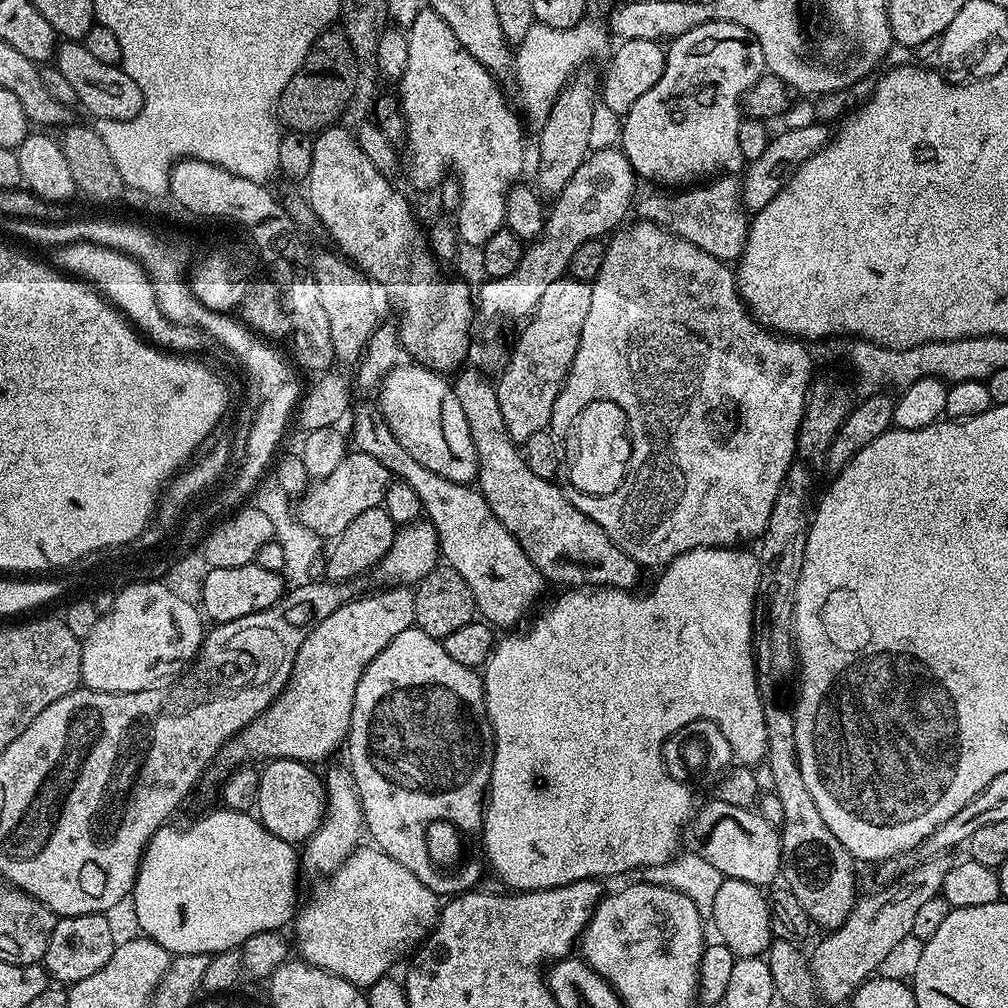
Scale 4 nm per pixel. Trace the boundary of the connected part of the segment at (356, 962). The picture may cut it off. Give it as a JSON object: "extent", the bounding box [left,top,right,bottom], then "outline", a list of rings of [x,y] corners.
{"extent":[294,846,441,988],"outline":[[[365,846],[359,847],[356,851],[352,852],[351,855],[325,879],[327,880],[326,882],[317,886],[306,908],[304,910],[302,908],[294,920],[294,925],[296,924],[296,942],[294,938],[294,948],[295,951],[296,948],[300,951],[297,952],[299,957],[304,960],[305,963],[312,964],[316,968],[323,969],[328,973],[341,977],[344,981],[348,981],[359,988],[371,987],[374,982],[383,978],[384,975],[387,975],[392,970],[390,968],[393,964],[404,954],[407,953],[406,955],[409,955],[427,937],[429,932],[436,927],[436,920],[441,910],[437,893],[426,887],[424,883],[418,881],[418,878],[415,878],[410,870],[402,866],[400,862],[394,861],[394,858],[390,858],[389,855],[380,849],[374,846],[367,846],[368,848],[364,847]]]}

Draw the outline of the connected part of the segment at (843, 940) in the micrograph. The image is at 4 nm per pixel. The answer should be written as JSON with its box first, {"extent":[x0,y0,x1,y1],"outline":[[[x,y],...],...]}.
{"extent":[810,858,950,1005],"outline":[[[924,858],[921,864],[905,872],[903,869],[881,892],[873,896],[861,895],[840,928],[833,928],[821,935],[824,937],[817,942],[816,949],[810,952],[810,967],[819,999],[825,1005],[851,1001],[857,988],[881,971],[880,963],[904,939],[912,936],[914,918],[920,907],[930,902],[930,898],[940,895],[940,887],[950,867],[949,861],[944,860]]]}

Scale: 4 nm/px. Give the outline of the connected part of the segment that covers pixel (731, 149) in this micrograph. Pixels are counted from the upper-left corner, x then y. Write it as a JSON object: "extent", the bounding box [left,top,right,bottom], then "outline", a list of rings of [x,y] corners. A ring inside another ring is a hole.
{"extent":[620,20,765,188],"outline":[[[714,20],[710,23],[704,23],[702,26],[694,27],[688,30],[686,34],[682,34],[669,43],[665,51],[665,62],[662,77],[658,78],[658,82],[646,90],[645,94],[634,102],[634,105],[625,113],[621,123],[620,133],[620,149],[624,156],[630,162],[632,171],[641,179],[648,179],[654,182],[670,185],[670,188],[680,188],[690,186],[699,182],[704,182],[721,175],[739,173],[745,165],[745,160],[740,152],[738,143],[738,126],[742,119],[742,110],[740,107],[741,98],[744,92],[750,86],[756,84],[758,78],[765,72],[765,55],[762,54],[762,46],[758,40],[744,27],[738,26],[736,23],[718,22]]]}

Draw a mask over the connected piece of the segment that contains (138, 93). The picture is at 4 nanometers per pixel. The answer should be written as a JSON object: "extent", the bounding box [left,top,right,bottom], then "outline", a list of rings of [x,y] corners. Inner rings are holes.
{"extent":[54,42,144,122],"outline":[[[83,42],[61,43],[56,50],[54,67],[62,70],[62,74],[70,81],[79,107],[97,116],[100,122],[129,120],[142,110],[144,99],[142,90],[138,90],[138,82],[134,82],[134,78],[130,78],[130,74],[126,74],[120,64],[107,64],[94,58]]]}

